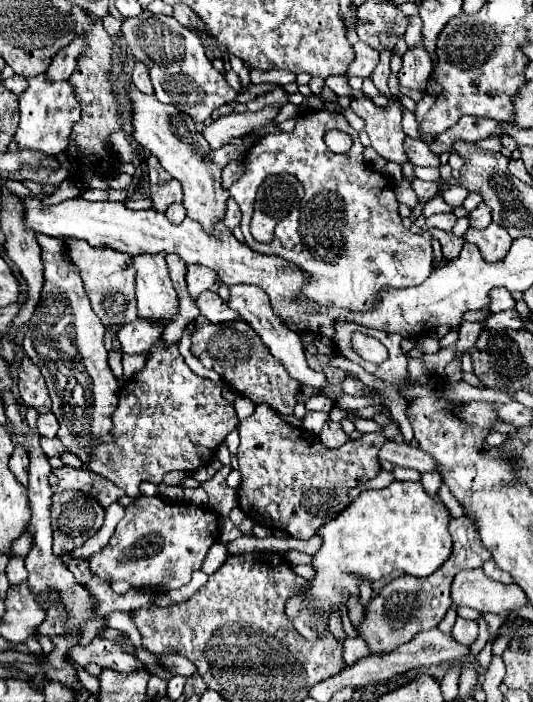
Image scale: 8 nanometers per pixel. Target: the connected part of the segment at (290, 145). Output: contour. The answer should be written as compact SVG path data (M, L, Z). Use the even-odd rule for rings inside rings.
M319 110L306 112L298 116L294 132L274 132L264 136L256 146L252 146L246 154L246 174L230 186L230 196L238 202L242 210L242 234L246 238L246 244L260 254L270 254L270 256L280 256L288 262L292 262L296 268L300 268L304 274L312 278L312 282L302 288L298 294L298 302L302 300L312 300L320 304L322 308L338 306L354 312L368 312L368 308L374 308L378 302L378 292L382 288L410 288L422 284L430 272L432 272L432 244L424 236L412 234L408 228L404 228L400 216L398 216L398 200L394 194L394 184L390 178L384 178L380 172L374 172L362 158L364 146L358 140L358 132L350 128L346 118L341 113ZM338 128L352 138L352 148L346 154L336 154L332 152L322 136ZM288 172L294 174L304 190L306 196L300 202L300 210L292 210L288 218L294 218L296 224L278 224L274 230L274 240L270 244L254 242L250 234L250 220L254 212L254 198L256 198L256 188L258 182L264 180L270 174L280 174Z

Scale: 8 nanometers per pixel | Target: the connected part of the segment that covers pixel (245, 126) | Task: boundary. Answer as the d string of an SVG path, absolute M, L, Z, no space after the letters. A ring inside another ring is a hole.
M264 106L262 110L256 112L242 112L242 114L228 114L218 118L216 122L212 122L208 128L204 128L204 138L208 140L210 148L220 148L224 144L228 144L232 138L236 136L246 136L252 130L264 128L268 122L276 120L280 112L280 106Z

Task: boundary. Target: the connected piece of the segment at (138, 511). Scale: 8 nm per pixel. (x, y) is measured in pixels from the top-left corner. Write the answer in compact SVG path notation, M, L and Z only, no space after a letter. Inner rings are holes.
M138 496L124 510L126 514L108 544L86 558L90 572L104 582L126 580L132 588L156 594L180 588L190 582L192 572L202 566L210 546L218 542L218 516L192 502L166 502L160 496Z

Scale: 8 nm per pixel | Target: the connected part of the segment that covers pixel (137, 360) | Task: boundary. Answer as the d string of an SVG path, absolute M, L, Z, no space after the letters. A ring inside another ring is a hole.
M124 354L122 364L124 364L124 378L130 378L144 368L146 354L138 354L138 356L136 354Z

